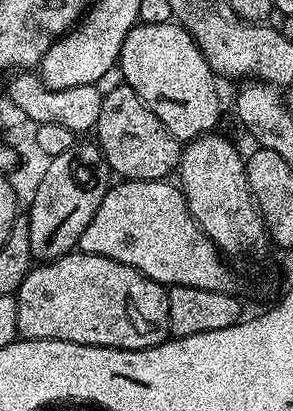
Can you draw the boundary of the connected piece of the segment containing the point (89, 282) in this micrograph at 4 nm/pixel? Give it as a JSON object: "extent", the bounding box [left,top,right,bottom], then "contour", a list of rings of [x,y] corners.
{"extent":[16,252,169,350],"contour":[[[73,252],[52,262],[33,265],[16,291],[19,337],[24,340],[73,342],[87,346],[109,346],[115,350],[145,350],[169,341],[168,291],[142,272],[106,256]]]}

